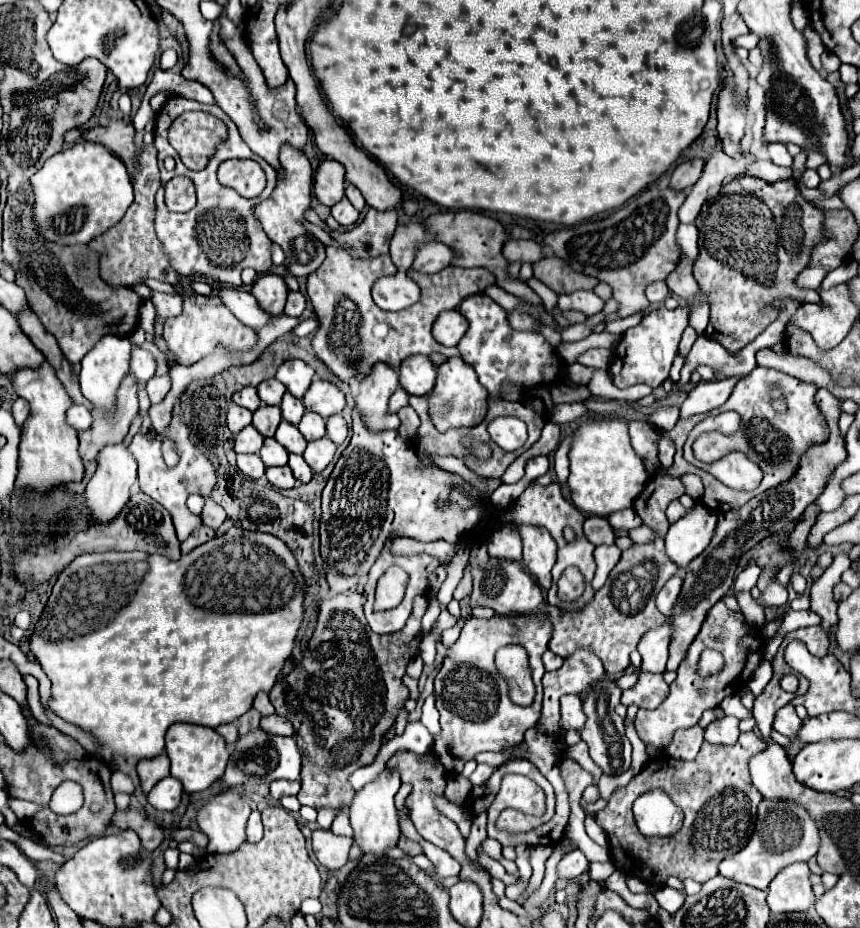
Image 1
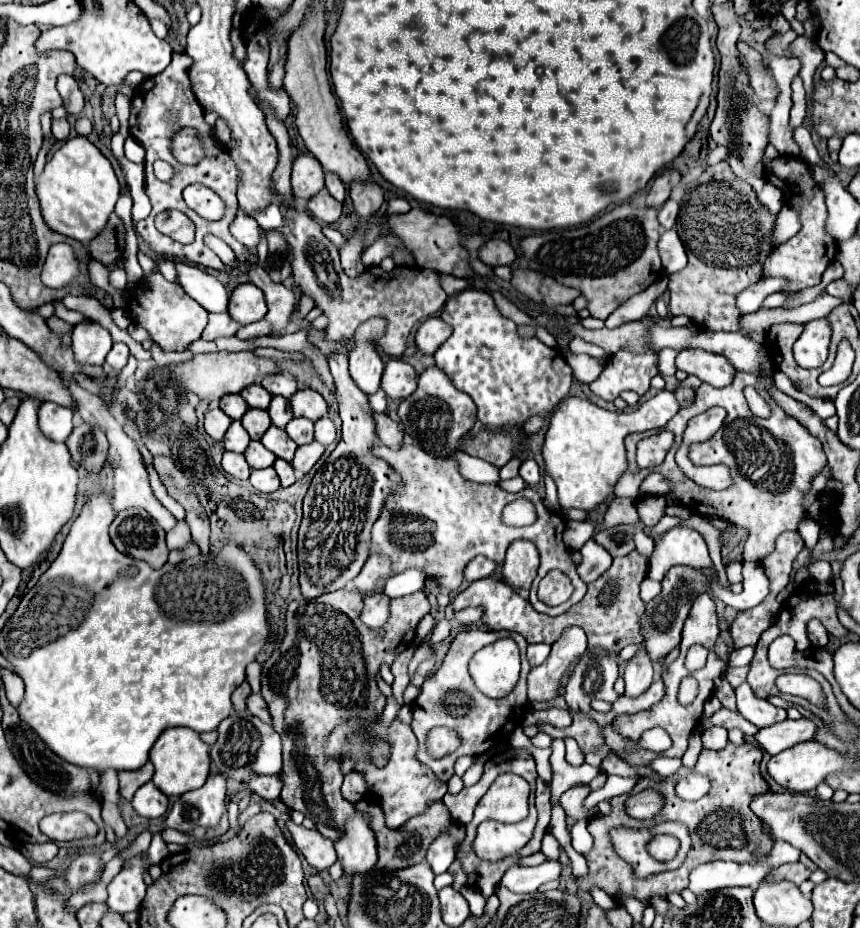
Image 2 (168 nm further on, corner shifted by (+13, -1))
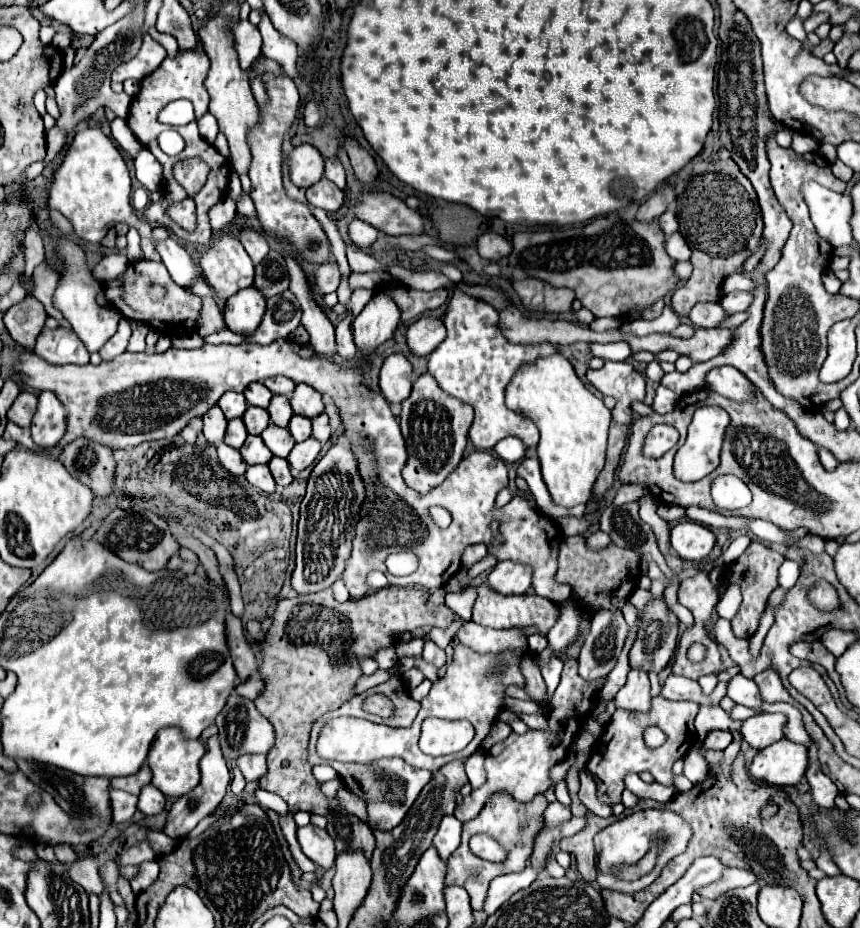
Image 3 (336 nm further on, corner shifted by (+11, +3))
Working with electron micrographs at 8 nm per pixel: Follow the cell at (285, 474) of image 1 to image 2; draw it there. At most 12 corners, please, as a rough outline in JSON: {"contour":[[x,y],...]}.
{"contour":[[274,468],[252,470],[250,484],[264,494],[280,488]]}

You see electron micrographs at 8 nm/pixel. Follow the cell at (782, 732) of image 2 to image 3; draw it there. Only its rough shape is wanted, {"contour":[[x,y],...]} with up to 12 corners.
{"contour":[[756,714],[744,720],[742,738],[762,750],[782,740],[786,716]]}

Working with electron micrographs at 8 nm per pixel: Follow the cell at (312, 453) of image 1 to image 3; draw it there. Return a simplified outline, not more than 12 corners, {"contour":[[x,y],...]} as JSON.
{"contour":[[316,438],[296,444],[286,458],[298,474],[316,460],[322,444]]}

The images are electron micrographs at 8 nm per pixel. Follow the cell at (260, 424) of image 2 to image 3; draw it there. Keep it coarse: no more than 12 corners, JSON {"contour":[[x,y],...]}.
{"contour":[[248,406],[242,420],[248,434],[262,434],[270,424],[264,408]]}

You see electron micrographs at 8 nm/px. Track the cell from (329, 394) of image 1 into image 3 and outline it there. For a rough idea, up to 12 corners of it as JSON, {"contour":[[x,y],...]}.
{"contour":[[296,386],[290,404],[294,414],[314,418],[324,412],[320,392]]}

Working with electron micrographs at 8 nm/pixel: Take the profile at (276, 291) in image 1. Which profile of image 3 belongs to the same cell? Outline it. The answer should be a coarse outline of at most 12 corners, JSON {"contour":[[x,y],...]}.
{"contour":[[250,286],[226,300],[232,332],[258,328],[266,298]]}

